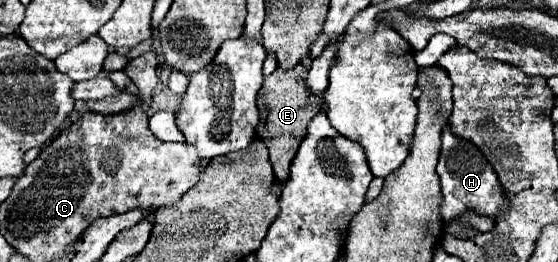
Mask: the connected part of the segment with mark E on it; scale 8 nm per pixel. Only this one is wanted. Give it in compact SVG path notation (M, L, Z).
M298 64L298 68L290 72L272 72L264 78L264 84L258 92L258 110L260 110L260 124L258 124L258 138L268 146L270 150L270 162L276 172L278 180L286 180L290 174L292 158L300 146L300 142L306 136L306 128L310 120L324 110L324 98L322 94L310 94L306 86L308 70Z

